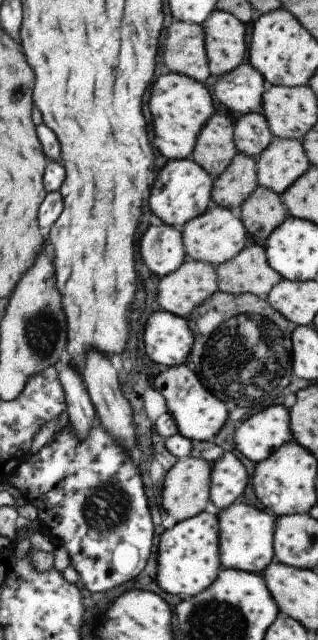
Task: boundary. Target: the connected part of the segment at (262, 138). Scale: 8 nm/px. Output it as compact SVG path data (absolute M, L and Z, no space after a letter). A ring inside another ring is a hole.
M260 112L247 113L235 120L235 145L241 154L256 159L273 137Z

